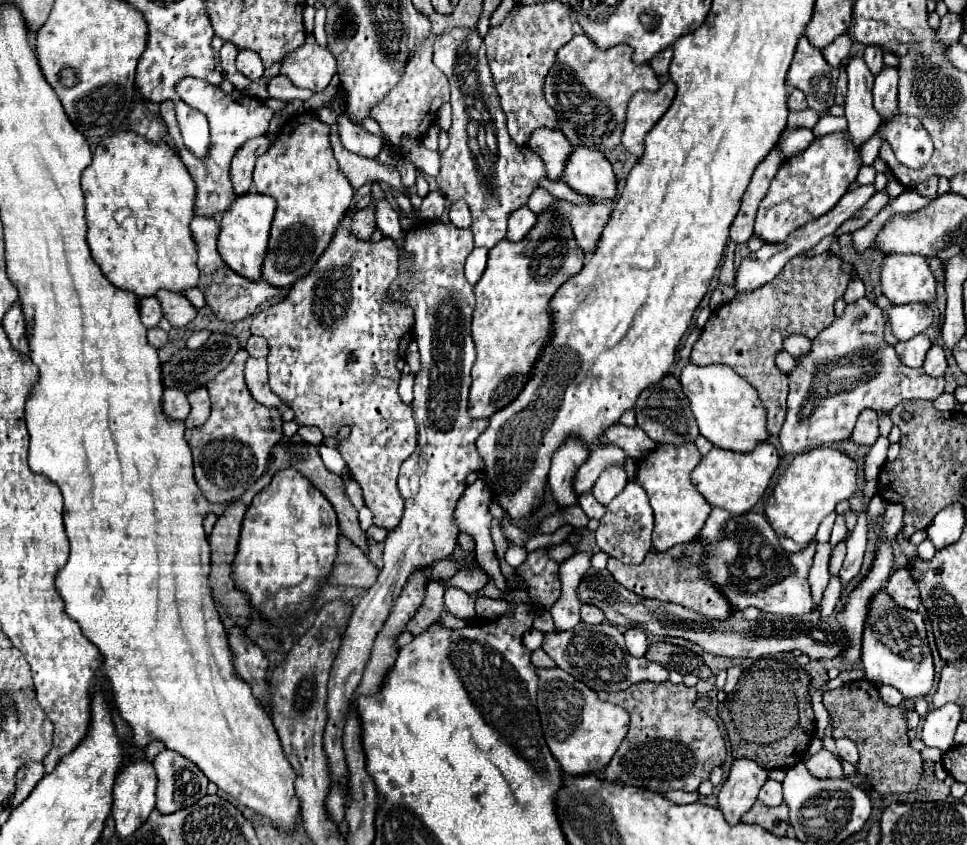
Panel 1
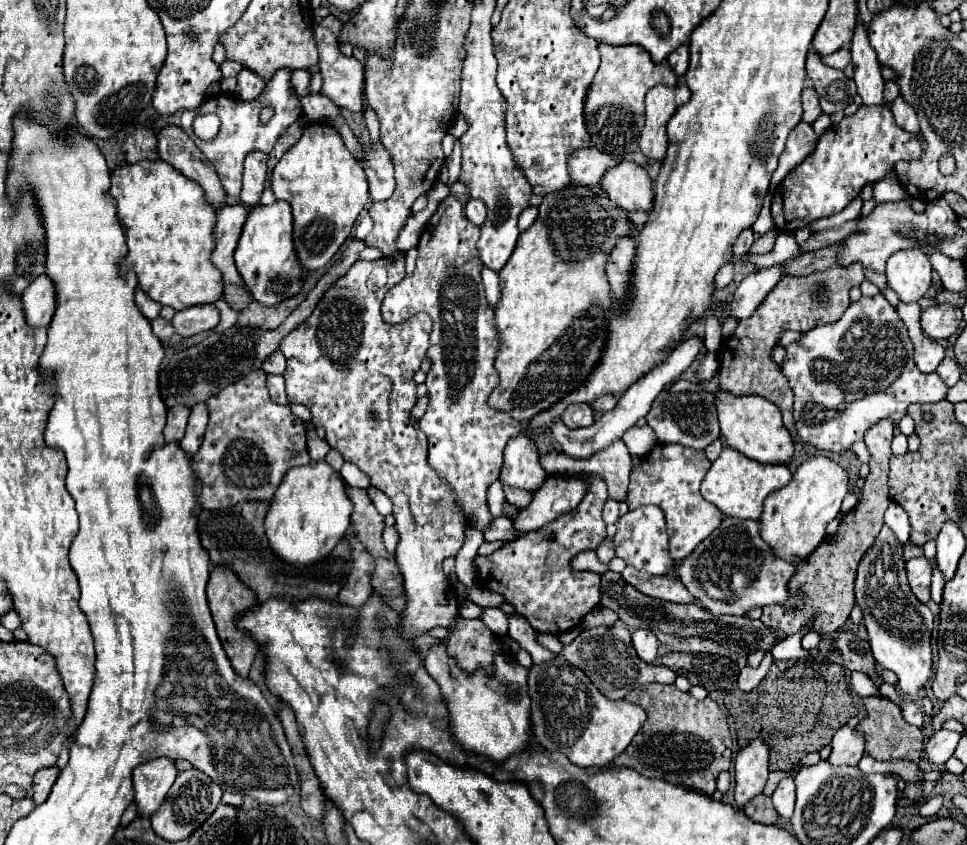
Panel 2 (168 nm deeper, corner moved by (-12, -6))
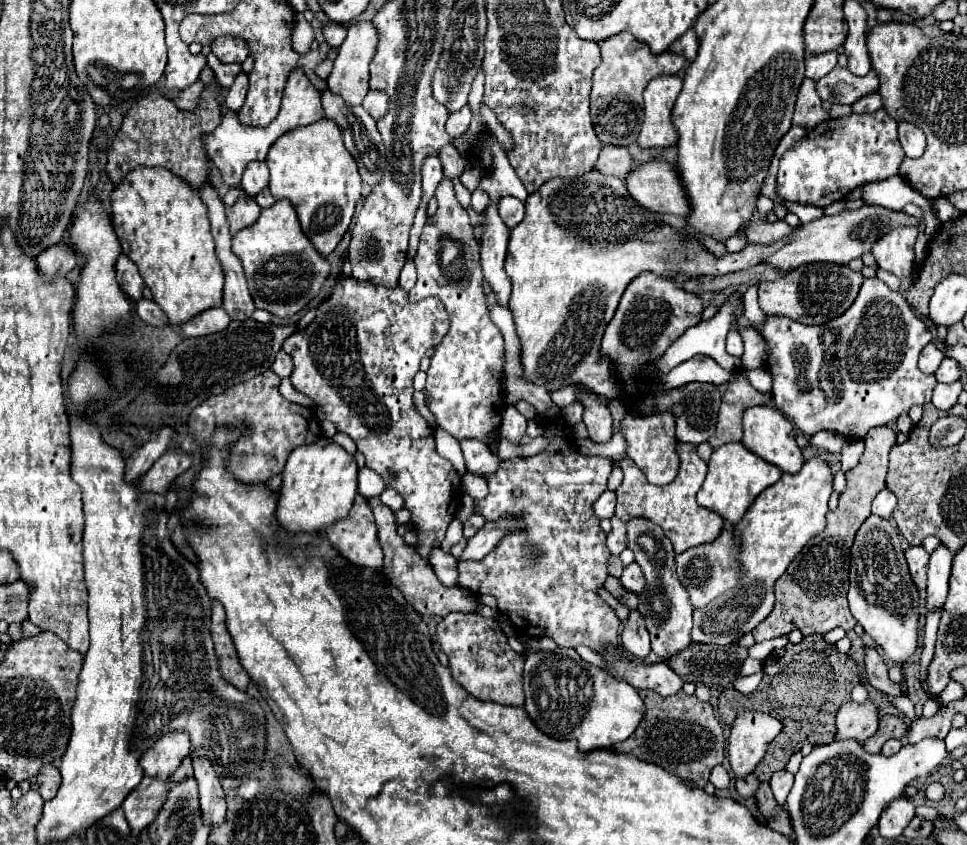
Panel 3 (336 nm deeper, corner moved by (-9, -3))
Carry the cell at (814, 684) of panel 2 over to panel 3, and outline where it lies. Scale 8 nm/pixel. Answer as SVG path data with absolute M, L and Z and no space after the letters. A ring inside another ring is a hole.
M821 634L803 636L799 644L787 644L781 650L773 650L763 660L763 680L759 682L757 690L749 696L739 694L737 690L727 690L719 698L719 716L723 722L731 724L733 716L741 708L757 708L759 712L777 716L783 724L781 734L769 744L767 756L763 756L763 762L755 768L757 778L767 782L773 772L783 770L787 766L787 760L791 754L801 750L803 744L827 744L835 738L835 714L837 708L851 698L853 686L859 682L859 666L857 662L841 654L835 644L829 644Z

